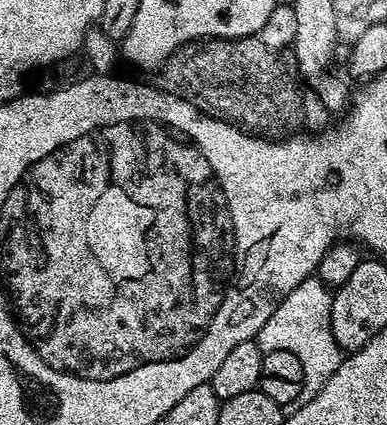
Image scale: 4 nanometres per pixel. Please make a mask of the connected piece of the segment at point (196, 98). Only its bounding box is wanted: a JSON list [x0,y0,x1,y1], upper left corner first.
[159,37,302,137]

